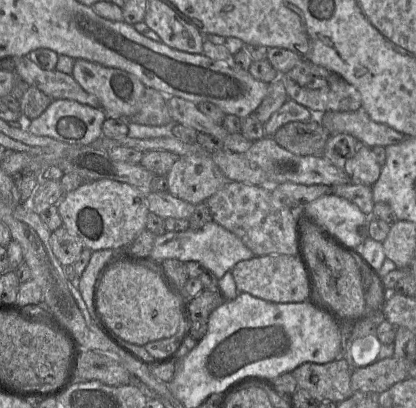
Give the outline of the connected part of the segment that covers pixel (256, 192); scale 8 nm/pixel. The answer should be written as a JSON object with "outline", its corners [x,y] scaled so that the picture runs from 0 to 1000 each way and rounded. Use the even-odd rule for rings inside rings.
{"outline":[[[550,444],[505,480],[493,498],[512,542],[575,581],[613,627],[702,625],[714,632],[726,630],[724,551],[733,542],[716,517],[680,502],[654,480],[651,453],[606,453]]]}

